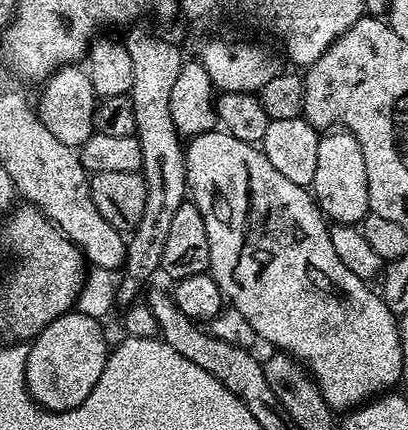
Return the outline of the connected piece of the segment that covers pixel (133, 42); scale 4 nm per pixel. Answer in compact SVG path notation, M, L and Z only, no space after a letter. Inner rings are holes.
M132 26L129 36L123 42L127 53L131 53L131 65L135 72L135 81L131 81L129 100L135 105L135 129L139 149L143 149L141 174L147 185L147 206L139 225L135 225L127 239L125 266L117 283L116 306L124 309L140 300L143 287L151 275L161 271L163 248L169 236L170 226L179 205L187 201L189 182L185 164L183 136L175 129L171 117L171 89L179 77L183 62L181 51L169 39L148 31L145 27Z

